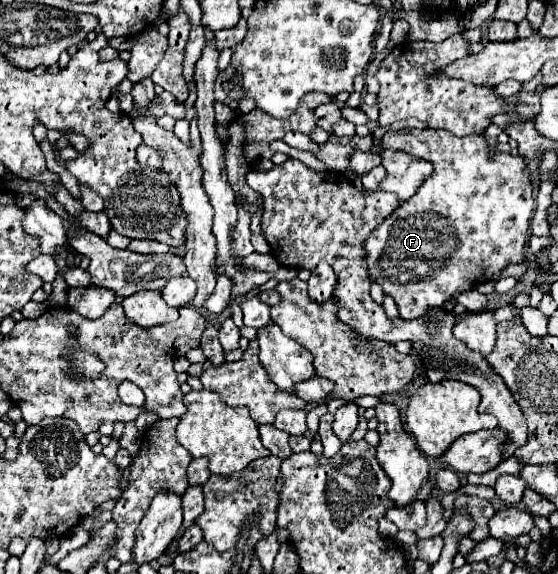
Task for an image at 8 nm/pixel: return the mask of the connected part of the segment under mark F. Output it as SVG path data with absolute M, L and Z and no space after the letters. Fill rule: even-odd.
M400 129L384 135L384 147L408 151L414 157L428 159L434 165L432 175L418 191L402 201L364 241L368 275L386 295L392 295L402 319L418 319L430 309L442 307L462 291L474 289L508 265L526 261L526 241L530 239L530 223L534 215L534 195L528 167L522 157L488 149L482 135L454 137L436 129Z

